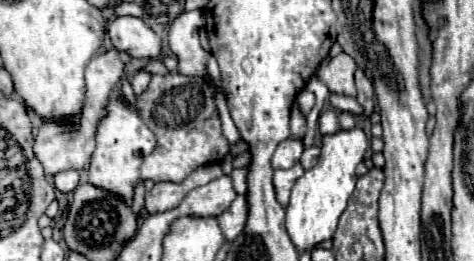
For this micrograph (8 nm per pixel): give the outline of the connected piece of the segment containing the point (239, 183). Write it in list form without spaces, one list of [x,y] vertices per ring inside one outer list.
[[[247,166],[234,169],[231,173],[233,187],[238,195],[247,192]]]

